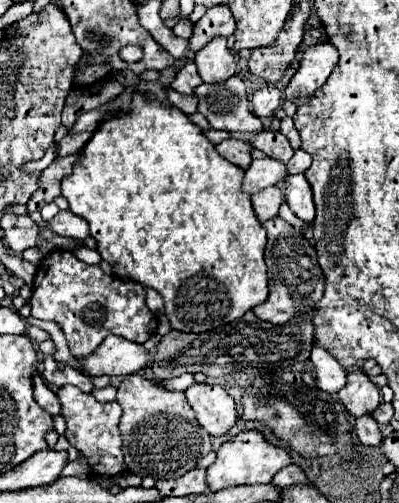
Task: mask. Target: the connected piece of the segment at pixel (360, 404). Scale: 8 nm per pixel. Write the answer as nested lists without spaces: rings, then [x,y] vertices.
[[[355,372],[347,376],[347,386],[339,390],[339,400],[345,404],[353,418],[369,416],[381,404],[379,388],[369,380],[367,374]]]

